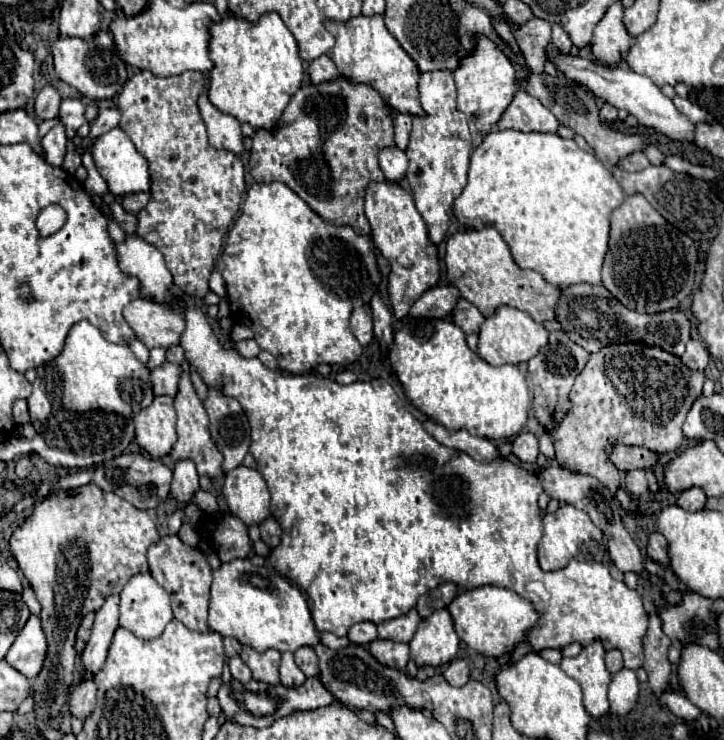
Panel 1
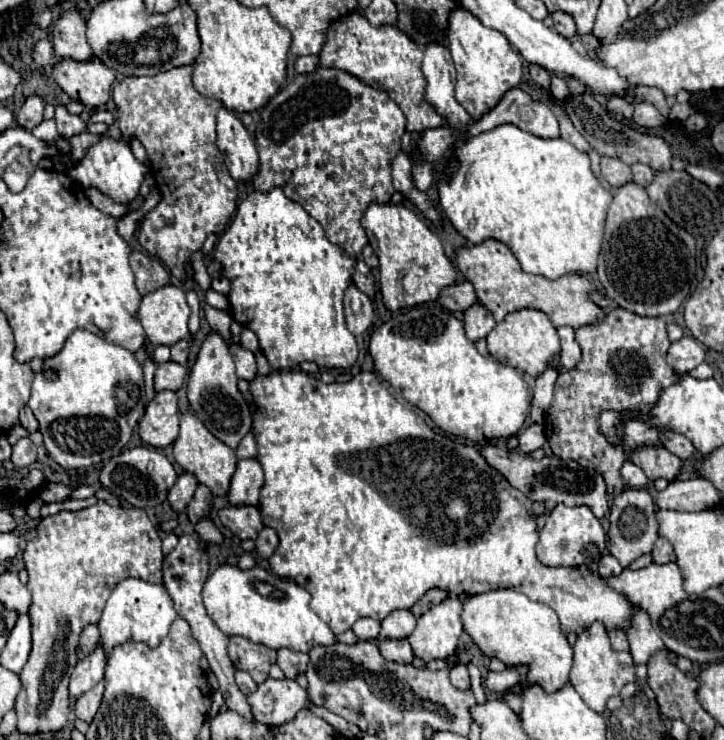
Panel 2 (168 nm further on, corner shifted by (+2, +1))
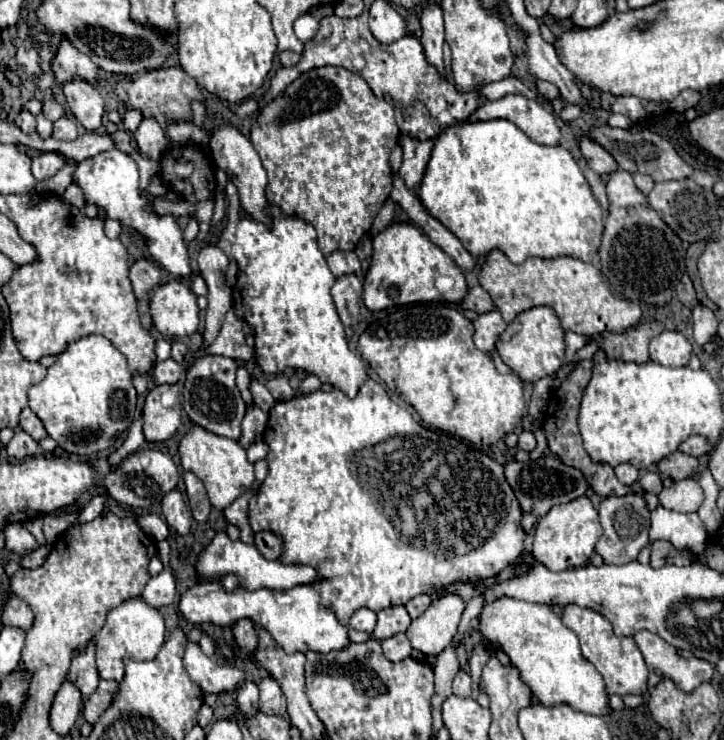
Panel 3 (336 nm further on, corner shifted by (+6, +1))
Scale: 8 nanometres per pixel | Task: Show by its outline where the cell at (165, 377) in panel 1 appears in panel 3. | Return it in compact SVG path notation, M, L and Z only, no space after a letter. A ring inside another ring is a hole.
M167 359L167 361L155 363L155 367L153 367L153 381L155 381L155 385L179 383L181 373L183 373L183 367L177 361Z

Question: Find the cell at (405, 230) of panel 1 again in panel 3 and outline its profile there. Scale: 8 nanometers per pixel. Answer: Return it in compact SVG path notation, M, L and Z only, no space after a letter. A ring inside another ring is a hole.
M393 223L385 231L373 237L373 259L369 273L365 277L363 287L363 301L367 309L381 311L389 309L391 305L407 305L407 303L434 302L434 303L461 303L467 293L467 283L461 269L443 253L437 245L433 245L417 227L411 223Z

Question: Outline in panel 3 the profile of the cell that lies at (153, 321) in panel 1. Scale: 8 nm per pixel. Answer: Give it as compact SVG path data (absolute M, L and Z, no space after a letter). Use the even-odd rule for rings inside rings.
M169 281L153 289L149 313L153 327L163 337L187 337L199 327L199 307L195 295L181 281Z

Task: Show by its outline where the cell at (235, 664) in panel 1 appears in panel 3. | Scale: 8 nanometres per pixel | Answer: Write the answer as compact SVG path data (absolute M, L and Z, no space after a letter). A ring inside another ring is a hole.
M243 681L237 687L237 705L245 715L255 715L259 707L259 689L253 681Z

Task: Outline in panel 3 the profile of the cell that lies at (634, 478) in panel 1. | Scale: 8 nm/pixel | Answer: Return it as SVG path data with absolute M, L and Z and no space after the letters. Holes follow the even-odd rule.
M629 463L617 465L617 467L615 467L615 475L617 475L617 479L619 479L621 483L625 483L625 485L629 485L629 487L639 479L639 471L637 471L633 465L629 465Z

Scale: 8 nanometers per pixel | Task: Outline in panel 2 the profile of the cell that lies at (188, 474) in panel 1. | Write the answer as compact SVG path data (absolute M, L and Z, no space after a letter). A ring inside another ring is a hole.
M183 473L177 477L177 483L173 485L173 489L169 491L169 505L173 507L173 511L185 511L185 507L189 505L189 501L193 499L193 493L197 489L197 479L191 473Z

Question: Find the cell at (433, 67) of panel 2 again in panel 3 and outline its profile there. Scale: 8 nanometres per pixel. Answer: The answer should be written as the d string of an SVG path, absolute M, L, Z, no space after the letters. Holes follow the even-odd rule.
M427 3L421 15L421 45L425 49L425 59L429 61L429 65L433 65L443 79L447 79L443 65L443 43L445 37L443 37L441 7Z

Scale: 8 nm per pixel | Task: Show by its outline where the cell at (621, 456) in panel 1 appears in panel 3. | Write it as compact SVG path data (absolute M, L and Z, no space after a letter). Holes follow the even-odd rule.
M675 451L671 455L667 455L665 459L661 459L657 463L657 471L663 475L663 477L669 477L673 481L679 481L679 479L687 479L691 477L699 467L699 461L691 455L685 455L681 451Z

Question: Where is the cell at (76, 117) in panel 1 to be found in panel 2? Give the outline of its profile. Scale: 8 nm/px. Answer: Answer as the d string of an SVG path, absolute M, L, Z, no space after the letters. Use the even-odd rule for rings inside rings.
M55 107L55 121L57 121L57 131L63 137L73 137L85 131L85 121L79 115L71 115L65 111L65 107Z

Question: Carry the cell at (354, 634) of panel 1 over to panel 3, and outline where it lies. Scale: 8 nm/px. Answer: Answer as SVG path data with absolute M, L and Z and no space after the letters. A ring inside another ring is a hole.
M359 609L351 621L349 621L349 627L351 629L357 629L357 631L365 631L365 633L373 633L375 629L375 621L377 621L377 615L371 611L371 609Z

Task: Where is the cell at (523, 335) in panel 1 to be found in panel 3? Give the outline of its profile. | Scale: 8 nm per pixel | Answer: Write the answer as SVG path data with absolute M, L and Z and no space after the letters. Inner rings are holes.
M533 307L515 317L507 325L507 329L499 335L499 341L495 345L497 353L501 355L503 363L511 367L513 373L517 373L523 381L535 383L547 375L553 375L563 365L565 355L565 331L561 329L561 323L551 307Z

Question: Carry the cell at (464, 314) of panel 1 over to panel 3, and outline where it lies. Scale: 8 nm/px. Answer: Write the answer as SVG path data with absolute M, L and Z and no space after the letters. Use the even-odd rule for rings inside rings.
M489 311L489 313L481 313L475 321L473 321L473 327L475 327L475 335L473 335L473 341L475 341L475 347L489 353L493 347L495 347L495 341L497 337L505 331L505 321L501 319L499 311Z

